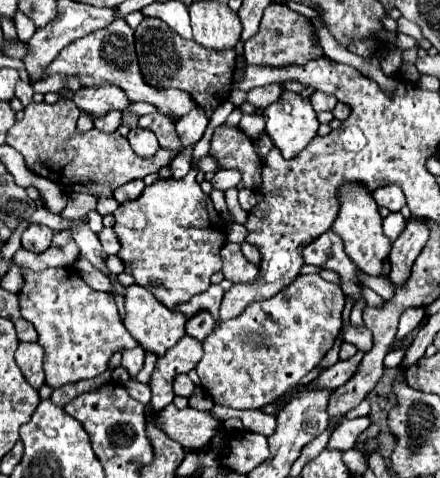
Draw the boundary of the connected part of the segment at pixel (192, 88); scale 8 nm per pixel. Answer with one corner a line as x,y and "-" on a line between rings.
144,18
136,28
136,54
144,80
156,88
180,88
186,90
192,100
206,110
208,116
230,98
232,92
232,68
236,68
236,52
204,50
194,40
186,40
176,34
160,18

